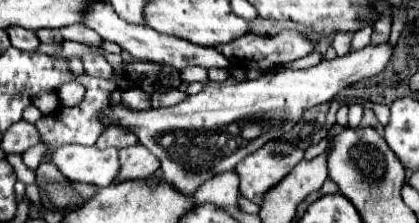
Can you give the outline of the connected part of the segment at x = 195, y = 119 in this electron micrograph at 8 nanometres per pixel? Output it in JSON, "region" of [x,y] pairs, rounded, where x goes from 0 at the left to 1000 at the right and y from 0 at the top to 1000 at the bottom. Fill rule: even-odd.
{"region":[[[881,197],[862,224],[828,233],[814,260],[766,269],[757,296],[733,314],[637,323],[613,359],[570,368],[566,386],[542,395],[494,377],[499,350],[480,296],[446,296],[446,314],[427,323],[427,350],[437,368],[470,359],[489,377],[475,422],[403,484],[356,484],[337,502],[308,493],[294,466],[255,475],[246,493],[251,556],[289,556],[322,592],[332,637],[379,709],[389,807],[408,816],[408,834],[432,870],[456,879],[484,816],[527,771],[556,762],[575,709],[628,655],[637,628],[671,619],[690,592],[733,484],[790,457],[819,395],[914,323],[933,260],[933,197]]]}

